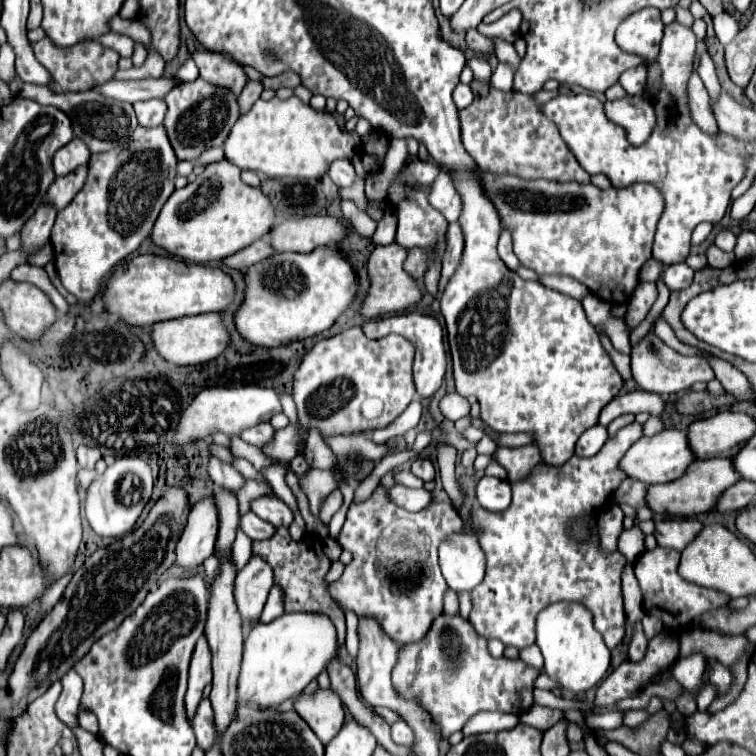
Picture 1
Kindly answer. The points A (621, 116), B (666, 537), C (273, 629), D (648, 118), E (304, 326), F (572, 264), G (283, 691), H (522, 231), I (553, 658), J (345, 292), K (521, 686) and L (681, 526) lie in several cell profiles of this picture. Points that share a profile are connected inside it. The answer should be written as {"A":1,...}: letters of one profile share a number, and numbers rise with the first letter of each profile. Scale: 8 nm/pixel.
{"A":1,"B":2,"C":3,"D":1,"E":4,"F":5,"G":3,"H":5,"I":6,"J":4,"K":7,"L":2}

